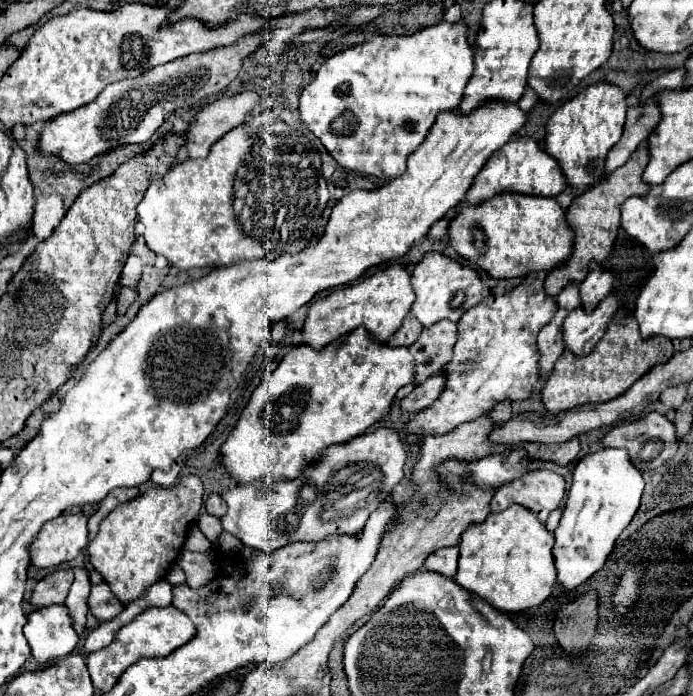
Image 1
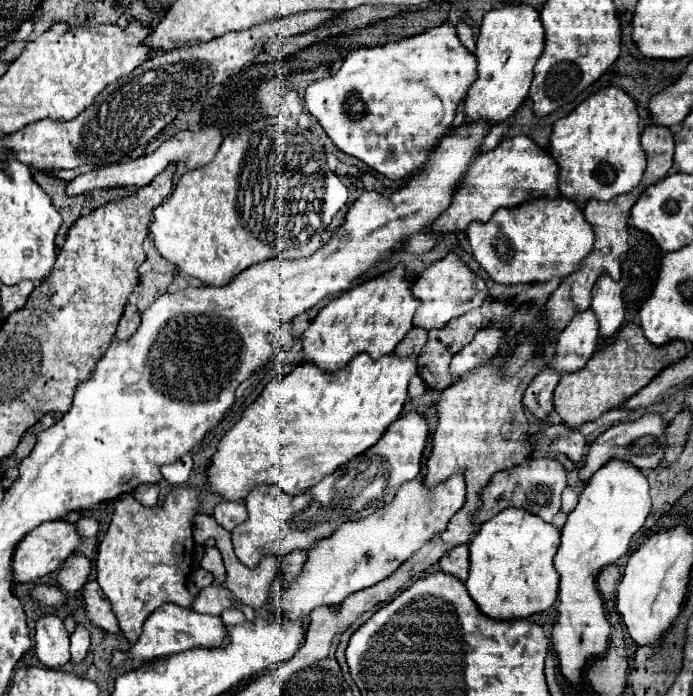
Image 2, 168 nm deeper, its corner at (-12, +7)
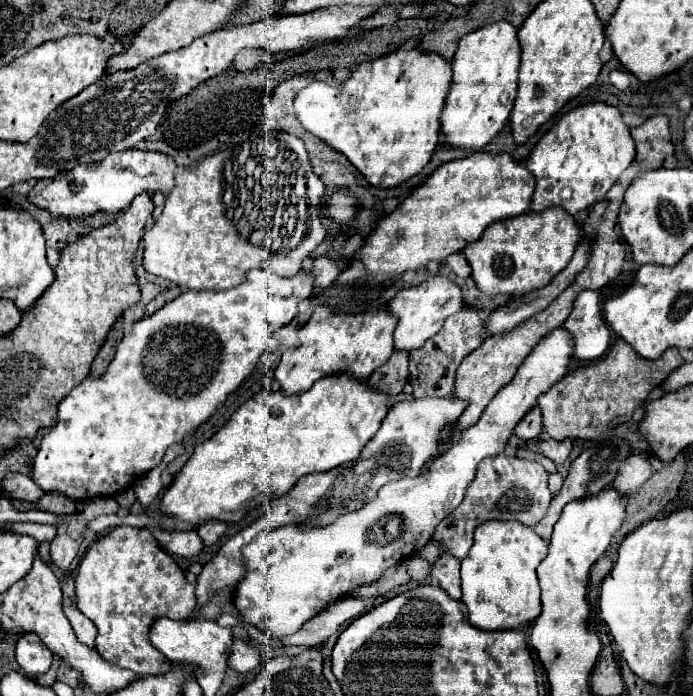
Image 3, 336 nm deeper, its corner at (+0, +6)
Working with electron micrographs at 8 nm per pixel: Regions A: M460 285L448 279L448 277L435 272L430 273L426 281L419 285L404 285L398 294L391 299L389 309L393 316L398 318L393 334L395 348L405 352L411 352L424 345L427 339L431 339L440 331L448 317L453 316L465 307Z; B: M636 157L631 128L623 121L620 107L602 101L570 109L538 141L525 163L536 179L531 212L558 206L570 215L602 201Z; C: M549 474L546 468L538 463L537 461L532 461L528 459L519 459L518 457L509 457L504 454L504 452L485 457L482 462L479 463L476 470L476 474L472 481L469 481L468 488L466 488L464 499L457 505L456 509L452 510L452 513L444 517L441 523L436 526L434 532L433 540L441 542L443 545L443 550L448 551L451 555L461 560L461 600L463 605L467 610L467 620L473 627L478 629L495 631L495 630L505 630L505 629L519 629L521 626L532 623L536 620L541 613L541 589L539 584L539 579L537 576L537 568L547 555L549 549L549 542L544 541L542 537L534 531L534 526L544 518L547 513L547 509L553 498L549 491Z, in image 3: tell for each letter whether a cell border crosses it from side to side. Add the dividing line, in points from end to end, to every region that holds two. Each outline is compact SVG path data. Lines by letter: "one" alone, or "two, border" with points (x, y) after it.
A: one
B: one
C: two, border (533, 527), (519, 520), (484, 520), (473, 531), (471, 547), (461, 560)

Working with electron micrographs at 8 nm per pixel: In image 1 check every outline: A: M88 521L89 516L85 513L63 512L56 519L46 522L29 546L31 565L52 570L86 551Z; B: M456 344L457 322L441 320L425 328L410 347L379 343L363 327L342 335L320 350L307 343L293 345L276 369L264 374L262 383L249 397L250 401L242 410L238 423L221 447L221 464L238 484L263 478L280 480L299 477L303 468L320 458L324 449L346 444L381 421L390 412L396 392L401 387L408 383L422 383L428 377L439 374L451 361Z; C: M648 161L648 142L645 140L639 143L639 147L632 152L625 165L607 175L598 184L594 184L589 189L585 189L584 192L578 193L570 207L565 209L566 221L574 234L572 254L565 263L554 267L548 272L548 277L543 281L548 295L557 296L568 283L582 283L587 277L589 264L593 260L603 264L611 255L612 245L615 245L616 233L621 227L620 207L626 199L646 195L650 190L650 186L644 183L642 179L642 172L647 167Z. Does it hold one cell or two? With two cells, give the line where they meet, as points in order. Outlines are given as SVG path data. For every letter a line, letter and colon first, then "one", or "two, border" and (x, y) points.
A: one
B: two, border (409, 347), (408, 350), (414, 364), (415, 382)
C: one

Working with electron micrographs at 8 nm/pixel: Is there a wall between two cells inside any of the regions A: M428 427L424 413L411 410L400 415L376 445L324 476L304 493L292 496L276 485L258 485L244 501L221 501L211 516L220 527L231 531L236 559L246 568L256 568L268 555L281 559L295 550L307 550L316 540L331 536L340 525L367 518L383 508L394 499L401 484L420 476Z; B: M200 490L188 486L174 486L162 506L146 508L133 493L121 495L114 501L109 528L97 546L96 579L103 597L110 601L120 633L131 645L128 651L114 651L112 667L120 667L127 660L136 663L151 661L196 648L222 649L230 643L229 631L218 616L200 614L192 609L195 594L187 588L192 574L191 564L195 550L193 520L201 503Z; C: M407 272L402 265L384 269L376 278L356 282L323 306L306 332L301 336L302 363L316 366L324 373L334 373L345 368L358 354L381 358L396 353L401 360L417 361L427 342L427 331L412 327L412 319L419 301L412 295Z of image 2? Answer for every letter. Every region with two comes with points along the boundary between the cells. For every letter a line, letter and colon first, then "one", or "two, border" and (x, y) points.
A: two, border (243, 501), (246, 511), (245, 520), (236, 525), (231, 531)
B: two, border (191, 609), (181, 607), (176, 603), (163, 603), (144, 621), (137, 639), (131, 643)
C: two, border (413, 327), (397, 343), (394, 349), (395, 352)

